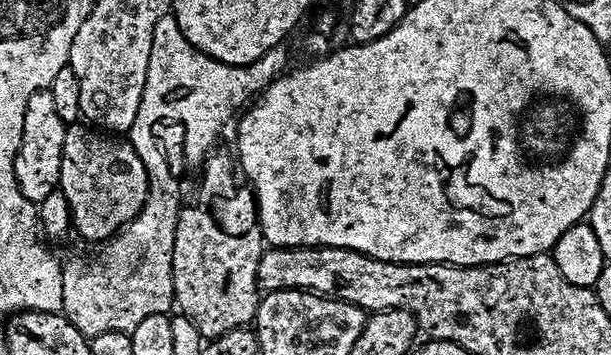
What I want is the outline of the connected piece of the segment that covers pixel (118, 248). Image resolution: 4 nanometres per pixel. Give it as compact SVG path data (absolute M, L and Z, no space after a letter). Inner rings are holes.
M162 21L153 30L154 40L165 39L165 47L154 45L149 58L149 68L145 78L145 88L141 94L141 104L137 116L127 132L127 141L132 145L144 165L147 173L149 193L141 212L125 224L113 237L90 240L79 243L75 250L62 258L61 276L63 277L62 314L86 338L98 336L99 333L111 331L132 332L144 317L166 314L172 310L174 295L172 287L173 242L177 236L177 223L183 221L184 211L192 209L198 202L199 183L196 176L210 154L209 146L217 139L217 134L225 127L225 119L234 118L236 107L244 108L251 97L264 88L267 78L253 65L230 67L212 59L204 51L197 50L189 43L185 32L179 29L177 22ZM159 139L170 139L169 165L161 153ZM175 174L187 174L181 179L181 188Z

